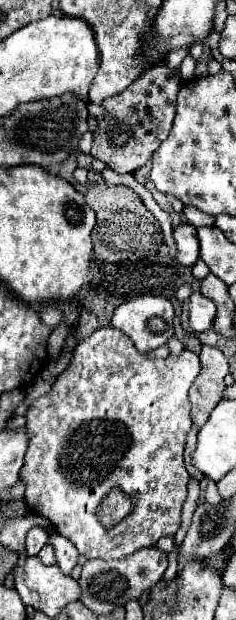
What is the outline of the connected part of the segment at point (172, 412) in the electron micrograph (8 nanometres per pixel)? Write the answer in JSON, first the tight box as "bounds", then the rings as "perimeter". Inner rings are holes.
{"bounds":[21,327,199,559],"perimeter":[[[99,327],[75,347],[69,367],[57,377],[49,393],[29,407],[29,447],[21,469],[21,479],[27,483],[25,501],[31,511],[47,517],[57,533],[67,537],[87,559],[123,559],[141,547],[153,547],[163,535],[177,533],[189,483],[183,465],[185,437],[191,429],[187,391],[199,369],[199,355],[189,349],[181,355],[149,359],[115,327]],[[115,487],[129,495],[135,507],[127,519],[107,529],[99,521],[99,505]]]}

